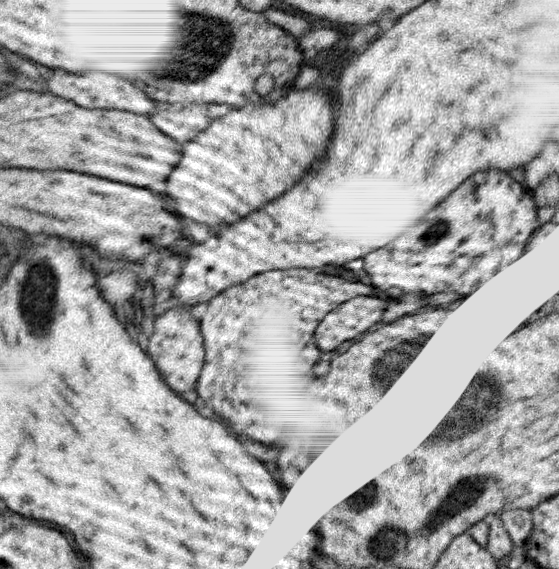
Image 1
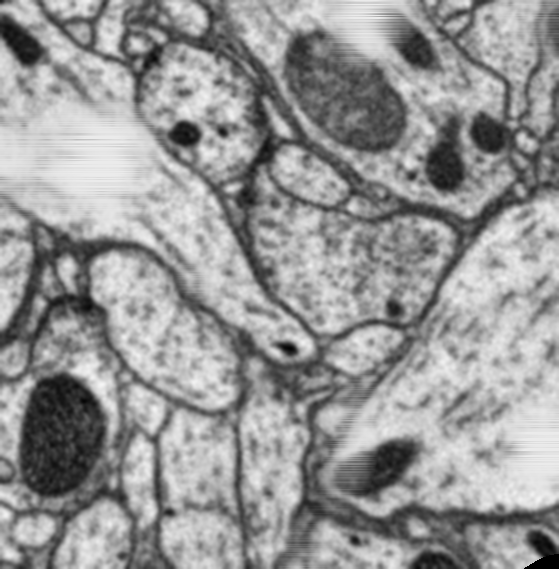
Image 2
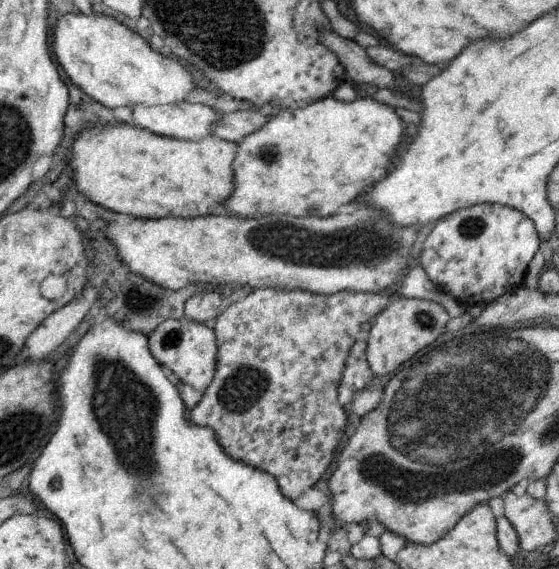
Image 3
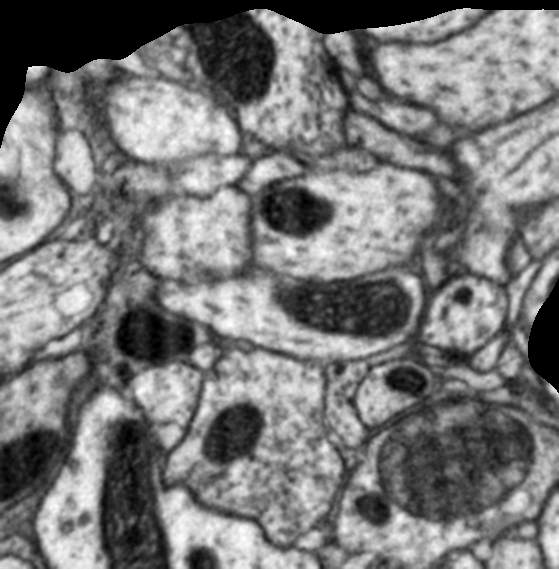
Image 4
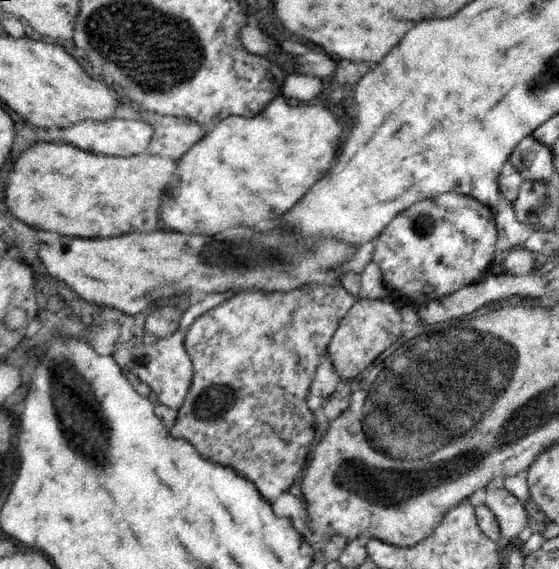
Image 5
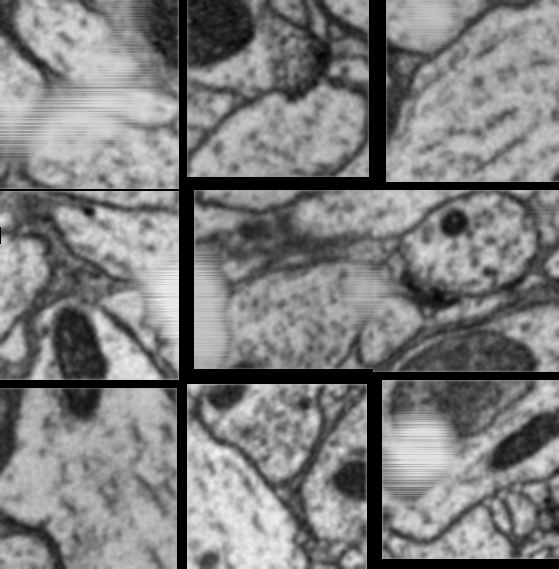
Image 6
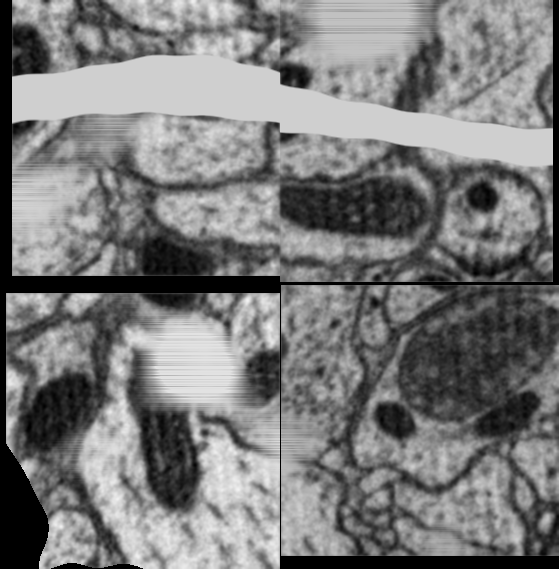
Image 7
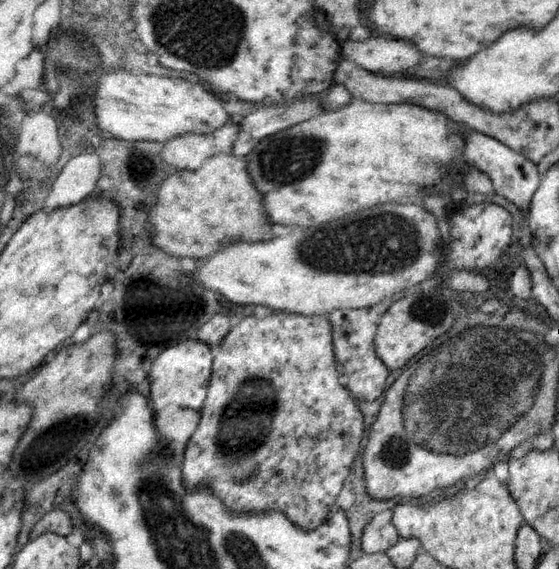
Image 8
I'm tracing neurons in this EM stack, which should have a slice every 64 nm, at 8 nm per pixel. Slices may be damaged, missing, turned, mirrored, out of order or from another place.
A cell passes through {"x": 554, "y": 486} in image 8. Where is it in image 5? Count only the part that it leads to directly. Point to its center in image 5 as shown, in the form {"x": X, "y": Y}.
{"x": 512, "y": 516}

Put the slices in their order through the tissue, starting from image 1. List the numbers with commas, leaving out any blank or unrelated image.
1, 2, 6, 5, 3, 7, 4, 8

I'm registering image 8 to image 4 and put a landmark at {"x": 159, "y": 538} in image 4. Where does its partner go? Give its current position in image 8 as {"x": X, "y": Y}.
{"x": 188, "y": 522}

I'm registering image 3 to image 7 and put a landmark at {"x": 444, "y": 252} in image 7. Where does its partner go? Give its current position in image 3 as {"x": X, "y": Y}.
{"x": 440, "y": 282}

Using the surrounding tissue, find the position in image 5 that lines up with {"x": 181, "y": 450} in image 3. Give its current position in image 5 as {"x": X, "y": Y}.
{"x": 162, "y": 470}

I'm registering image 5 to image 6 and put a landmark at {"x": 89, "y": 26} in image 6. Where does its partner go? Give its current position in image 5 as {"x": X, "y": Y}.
{"x": 38, "y": 57}

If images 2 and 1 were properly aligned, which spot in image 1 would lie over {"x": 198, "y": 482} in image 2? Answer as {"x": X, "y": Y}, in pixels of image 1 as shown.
{"x": 103, "y": 146}

